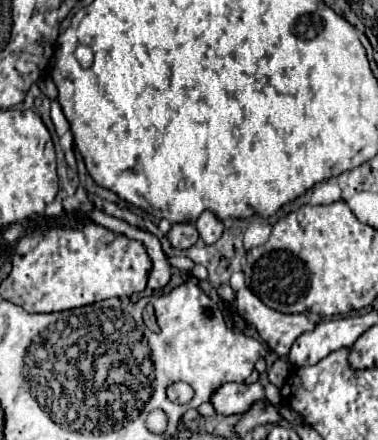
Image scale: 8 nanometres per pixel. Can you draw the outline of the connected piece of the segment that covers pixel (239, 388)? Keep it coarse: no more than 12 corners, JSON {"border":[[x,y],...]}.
{"border":[[225,383],[211,397],[215,411],[243,415],[265,407],[265,387]]}

